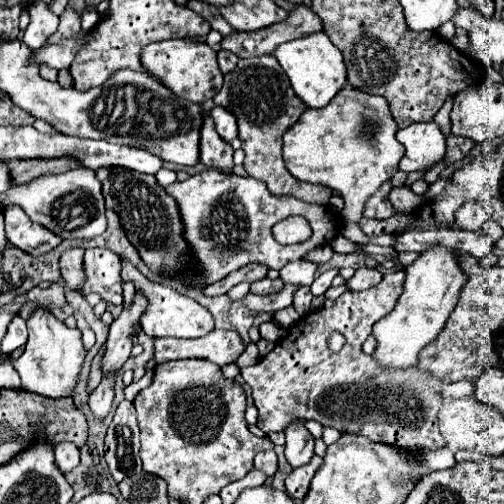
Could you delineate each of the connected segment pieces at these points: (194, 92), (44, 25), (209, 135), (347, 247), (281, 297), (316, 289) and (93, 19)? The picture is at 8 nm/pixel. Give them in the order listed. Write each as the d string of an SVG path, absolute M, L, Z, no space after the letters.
M165 40L153 42L141 52L143 66L161 78L161 82L177 96L203 104L205 100L213 98L223 86L223 72L217 64L217 52L203 40Z
M33 2L29 8L27 8L29 16L31 16L31 22L25 30L25 36L23 36L23 42L37 50L45 44L45 40L57 30L57 24L59 24L59 16L55 16L49 8L49 4L45 2Z
M205 112L203 128L201 128L201 158L199 160L207 166L225 168L225 172L229 172L229 168L233 166L233 148L217 136L215 124L207 112Z
M339 234L333 242L331 242L331 248L335 250L335 252L355 252L360 251L361 244L356 244L351 242L351 240L347 240L343 234Z
M285 284L285 288L277 294L271 296L257 296L257 294L247 294L243 296L243 306L251 312L277 312L281 308L291 306L293 300L293 292L295 292L295 284Z
M329 268L329 270L325 270L323 274L319 274L319 276L315 278L315 282L311 284L311 292L313 292L315 296L321 296L321 294L331 286L331 280L333 280L337 274L339 274L337 268Z
M85 9L81 13L81 28L89 31L95 27L98 20L99 20L99 14L97 11Z

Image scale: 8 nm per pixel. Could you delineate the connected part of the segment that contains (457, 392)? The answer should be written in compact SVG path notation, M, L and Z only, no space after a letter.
M460 380L457 382L446 383L442 382L441 386L441 404L439 404L439 410L442 407L443 400L447 398L471 398L474 399L474 386L472 380Z

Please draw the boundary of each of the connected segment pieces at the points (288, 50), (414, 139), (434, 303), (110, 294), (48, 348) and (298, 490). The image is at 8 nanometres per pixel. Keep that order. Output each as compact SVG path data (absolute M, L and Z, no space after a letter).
M313 32L313 36L297 38L285 44L279 44L275 50L275 58L285 70L285 74L291 80L291 86L295 94L309 106L309 108L323 108L329 104L329 100L345 86L345 64L343 54L339 48L331 44L331 40L323 32Z
M417 122L407 128L399 128L397 140L405 146L405 154L399 162L403 172L425 170L445 154L445 136L435 122Z
M433 246L427 252L423 252L411 266L405 268L407 278L403 294L399 296L391 314L383 316L373 326L377 348L371 356L377 360L379 366L383 366L385 370L411 368L419 362L419 352L433 340L437 340L459 300L461 286L467 280L463 276L463 270L459 268L457 256L457 252L445 246Z
M87 248L83 258L85 280L77 290L81 296L97 292L107 304L121 304L121 260L109 248Z
M35 306L31 316L27 318L29 340L25 344L25 352L13 360L13 368L21 376L23 390L37 392L47 398L63 398L71 396L77 384L77 374L85 360L87 350L81 344L81 332L75 328L67 328L59 318L55 318L45 306Z
M315 454L313 460L309 460L309 464L303 464L301 468L293 468L291 474L289 474L287 480L285 480L287 494L289 494L291 498L301 500L301 498L307 494L309 482L311 482L311 478L313 478L313 474L315 474L315 470L317 470L319 466L321 466L321 458Z

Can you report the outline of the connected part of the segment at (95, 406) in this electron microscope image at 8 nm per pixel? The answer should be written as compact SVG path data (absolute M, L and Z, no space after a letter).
M105 380L91 392L89 410L93 412L95 418L105 418L111 410L111 402L113 402L113 384Z

